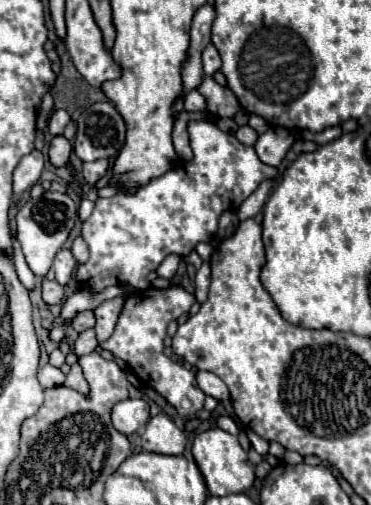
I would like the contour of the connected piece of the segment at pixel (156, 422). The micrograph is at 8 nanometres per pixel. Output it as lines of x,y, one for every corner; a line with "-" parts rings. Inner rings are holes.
164,413
154,415
146,423
146,429
140,439
142,439
144,451
162,453
162,455
182,455
182,451
186,447
184,433

